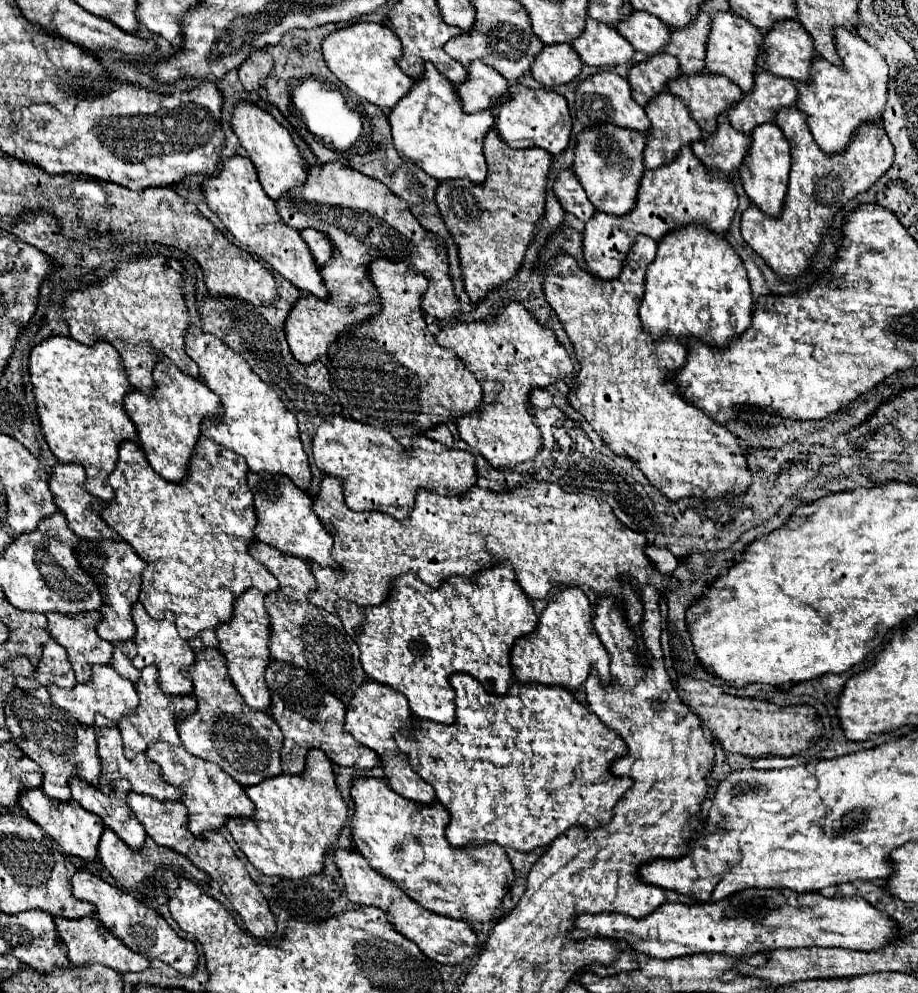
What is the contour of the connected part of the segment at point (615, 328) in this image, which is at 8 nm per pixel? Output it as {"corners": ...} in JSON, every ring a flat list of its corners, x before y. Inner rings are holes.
{"corners":[[638,237,624,261,622,273,612,281,598,279,596,275,580,269,578,263,564,253,560,253,556,261,548,265,544,277,544,295,564,325,564,331,574,345,576,359,580,361,580,373,568,393,568,401,586,417,608,449,612,449,616,455,630,457,648,477,648,481,668,497,668,501,676,503,684,497,714,501,720,497,744,495,752,483,752,471,748,469,740,439,724,425,718,425,700,409,686,403,678,393,676,381,672,379,672,375,686,365,686,345,676,337,652,339,642,331,638,309,644,297,646,269,656,259,656,247,658,243,654,239]]}

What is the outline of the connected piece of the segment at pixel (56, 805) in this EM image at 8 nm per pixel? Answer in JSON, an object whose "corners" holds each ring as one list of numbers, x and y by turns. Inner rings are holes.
{"corners":[[30,789,20,793,20,805,28,813,28,817,38,823,68,855,80,857,84,861,96,861,96,845,100,841,100,831,104,831,104,821,92,813,88,813,84,807,80,807,76,801,56,801,46,797,40,789]]}

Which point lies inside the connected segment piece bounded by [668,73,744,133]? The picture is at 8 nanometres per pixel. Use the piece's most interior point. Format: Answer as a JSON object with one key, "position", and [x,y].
{"position":[707,96]}

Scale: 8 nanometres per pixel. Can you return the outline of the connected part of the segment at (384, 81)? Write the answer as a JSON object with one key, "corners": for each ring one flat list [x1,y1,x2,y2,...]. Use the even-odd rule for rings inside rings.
{"corners":[[354,23,338,29,322,43,322,53,328,69,358,97,374,103,382,111,390,111,406,93,410,93,414,81,400,71,398,59,402,53,400,39,390,27,380,23]]}

